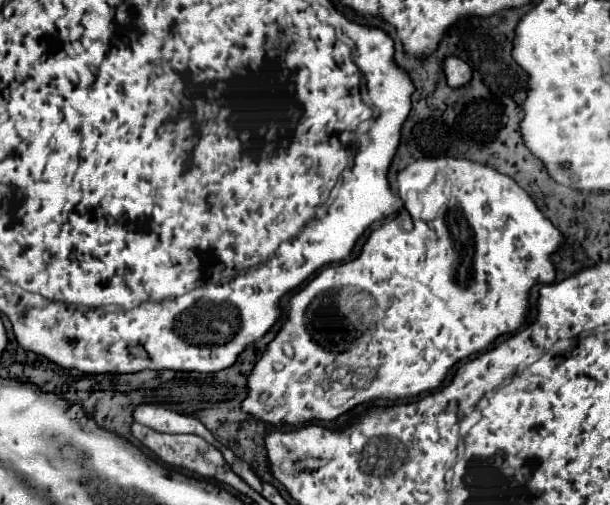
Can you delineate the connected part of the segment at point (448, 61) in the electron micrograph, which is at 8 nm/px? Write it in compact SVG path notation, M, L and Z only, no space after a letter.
M445 57L443 73L447 77L447 83L455 89L459 85L467 85L467 81L471 81L471 67L465 61L461 61L459 57Z

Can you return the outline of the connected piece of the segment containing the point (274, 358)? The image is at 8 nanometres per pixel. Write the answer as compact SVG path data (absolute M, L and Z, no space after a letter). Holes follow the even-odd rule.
M423 157L417 159L415 163L411 163L407 169L403 169L396 179L400 198L403 202L403 208L406 209L412 218L413 229L405 231L397 221L387 221L385 225L381 225L379 229L375 229L369 239L365 241L361 253L357 259L345 261L345 263L335 263L329 265L325 269L321 269L303 289L299 289L291 301L289 301L289 309L287 309L287 323L281 327L279 335L275 337L275 341L269 343L267 353L257 359L253 373L249 375L249 395L243 401L243 411L247 411L249 415L267 421L267 423L275 423L275 425L303 425L309 421L333 421L339 415L351 411L353 407L361 405L361 403L373 403L377 399L389 399L389 401L397 401L397 399L405 399L405 397L415 397L419 393L425 391L433 391L435 387L441 385L441 381L445 379L449 367L453 367L459 359L465 359L473 353L485 351L489 347L489 343L493 343L499 335L515 331L527 315L527 297L529 297L529 289L535 283L549 283L555 277L555 269L551 263L551 253L557 251L559 243L561 243L561 233L551 225L549 219L543 217L543 213L535 207L533 199L507 175L497 173L495 169L487 167L487 165L473 165L473 161L467 159L451 159L449 157L437 157L436 159ZM437 174L443 174L451 183L447 183L447 196L445 197L442 189L442 176L435 177ZM517 275L525 275L525 283L517 283ZM285 345L293 347L293 355L285 355L283 347Z

